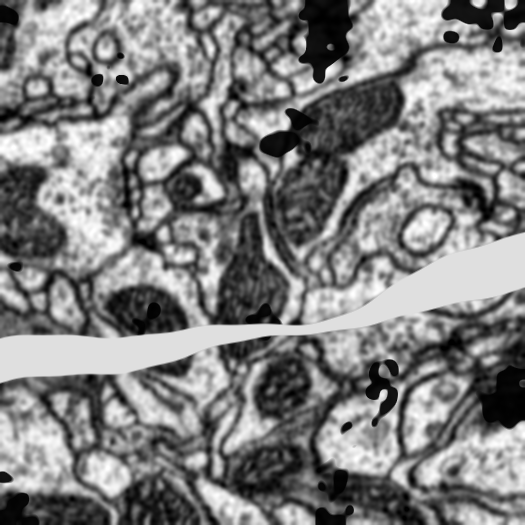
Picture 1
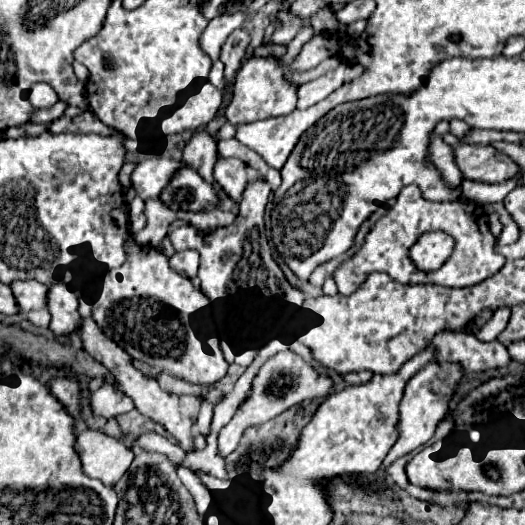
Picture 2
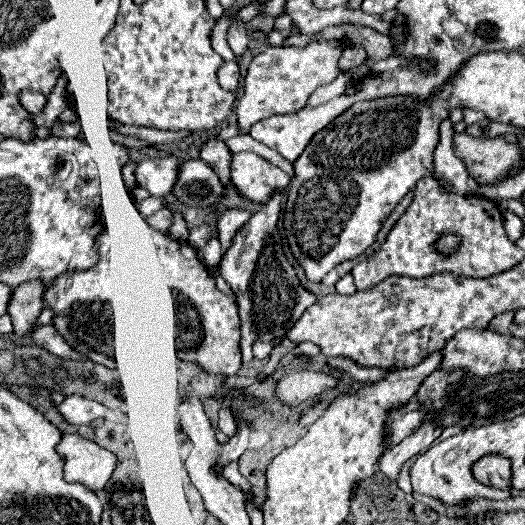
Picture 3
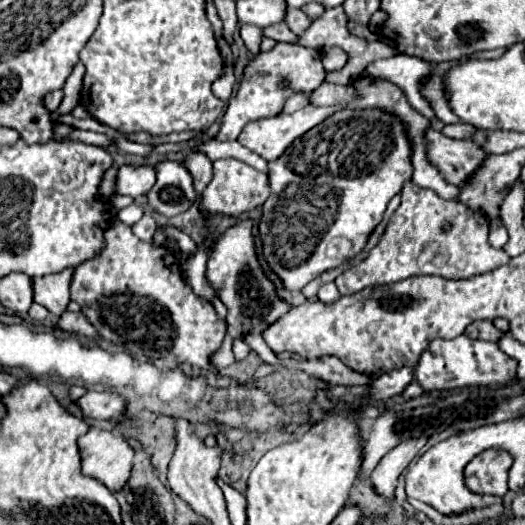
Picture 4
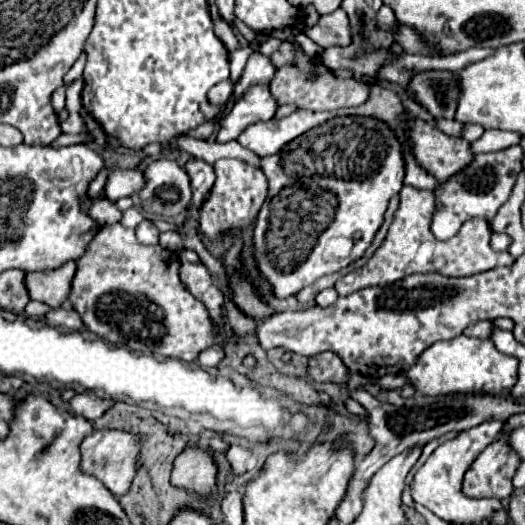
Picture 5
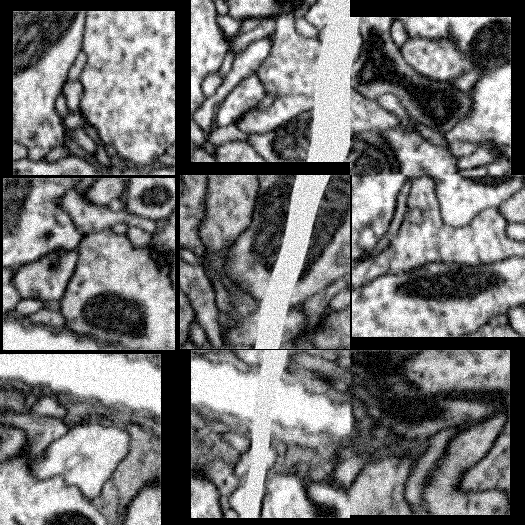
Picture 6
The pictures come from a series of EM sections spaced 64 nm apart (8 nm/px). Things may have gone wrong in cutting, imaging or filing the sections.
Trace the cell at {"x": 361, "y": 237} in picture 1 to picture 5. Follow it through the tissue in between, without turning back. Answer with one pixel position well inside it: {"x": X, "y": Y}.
{"x": 469, "y": 253}

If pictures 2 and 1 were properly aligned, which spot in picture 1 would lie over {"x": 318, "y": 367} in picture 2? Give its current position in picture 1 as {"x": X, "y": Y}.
{"x": 319, "y": 372}

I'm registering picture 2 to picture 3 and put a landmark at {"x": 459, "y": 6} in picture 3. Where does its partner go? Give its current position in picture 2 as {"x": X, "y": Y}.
{"x": 435, "y": 12}

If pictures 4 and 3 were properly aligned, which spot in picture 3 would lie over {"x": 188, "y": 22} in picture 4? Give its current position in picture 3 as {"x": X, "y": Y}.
{"x": 191, "y": 21}

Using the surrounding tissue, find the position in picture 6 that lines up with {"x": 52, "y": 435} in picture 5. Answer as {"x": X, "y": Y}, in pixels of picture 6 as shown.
{"x": 21, "y": 436}

